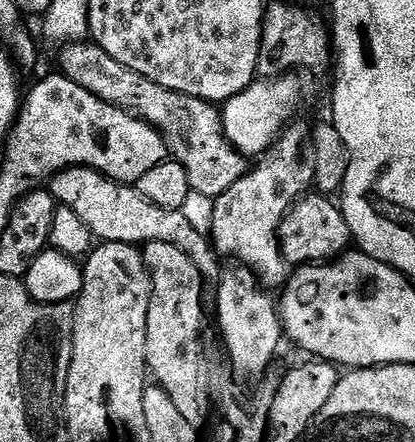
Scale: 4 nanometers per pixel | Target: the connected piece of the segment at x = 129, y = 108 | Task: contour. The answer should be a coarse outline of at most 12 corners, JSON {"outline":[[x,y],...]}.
{"outline":[[94,41],[58,69],[158,130],[196,195],[247,174],[218,105],[161,88]]}

